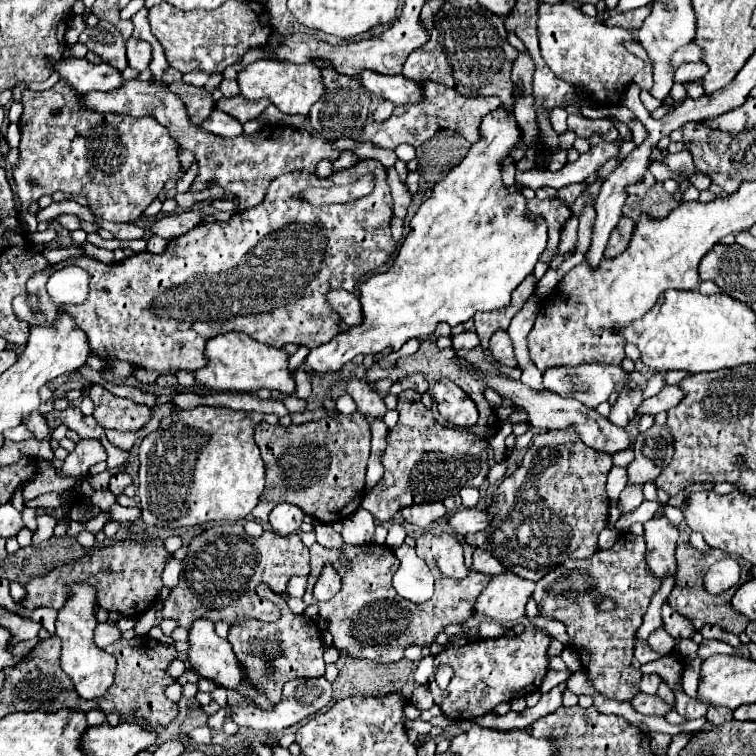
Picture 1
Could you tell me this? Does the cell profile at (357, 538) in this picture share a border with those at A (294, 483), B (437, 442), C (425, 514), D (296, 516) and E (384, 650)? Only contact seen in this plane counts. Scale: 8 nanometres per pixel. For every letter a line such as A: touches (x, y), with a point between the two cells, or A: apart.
A: touches (350, 514)
B: touches (369, 512)
C: apart
D: apart
E: touches (358, 544)

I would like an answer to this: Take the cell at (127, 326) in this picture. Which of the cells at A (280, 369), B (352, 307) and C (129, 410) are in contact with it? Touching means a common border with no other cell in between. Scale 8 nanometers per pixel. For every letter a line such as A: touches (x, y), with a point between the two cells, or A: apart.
A: touches (234, 331)
B: touches (329, 303)
C: apart

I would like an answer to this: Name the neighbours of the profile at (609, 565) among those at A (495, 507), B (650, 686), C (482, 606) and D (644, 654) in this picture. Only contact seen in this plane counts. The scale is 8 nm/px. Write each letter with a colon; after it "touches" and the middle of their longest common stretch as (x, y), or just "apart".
A: touches (564, 562)
B: touches (640, 682)
C: touches (534, 589)
D: touches (634, 648)

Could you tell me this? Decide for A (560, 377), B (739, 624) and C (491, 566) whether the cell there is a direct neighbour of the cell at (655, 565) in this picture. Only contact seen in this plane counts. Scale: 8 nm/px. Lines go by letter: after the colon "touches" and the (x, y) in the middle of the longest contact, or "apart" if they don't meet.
A: apart
B: touches (675, 558)
C: apart

